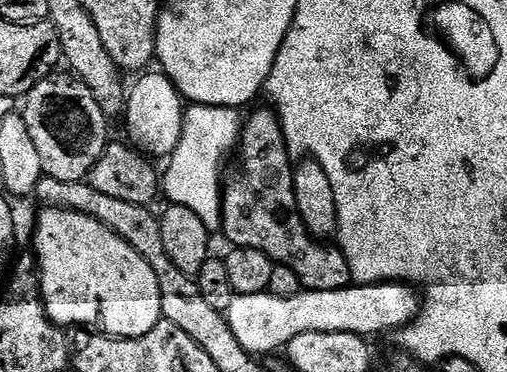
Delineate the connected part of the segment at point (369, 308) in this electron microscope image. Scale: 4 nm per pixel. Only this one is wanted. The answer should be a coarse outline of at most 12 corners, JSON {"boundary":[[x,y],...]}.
{"boundary":[[400,282],[234,295],[231,334],[250,354],[299,334],[372,338],[423,300]]}

